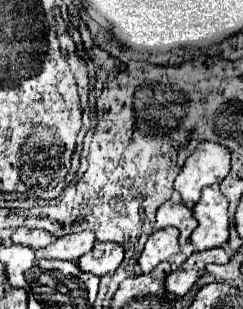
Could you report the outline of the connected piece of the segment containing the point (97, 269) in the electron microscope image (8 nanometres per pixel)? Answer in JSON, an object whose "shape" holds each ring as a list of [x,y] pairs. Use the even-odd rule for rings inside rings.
{"shape":[[[96,243],[90,253],[78,259],[82,271],[92,273],[96,277],[114,273],[124,259],[124,249],[118,243]]]}

